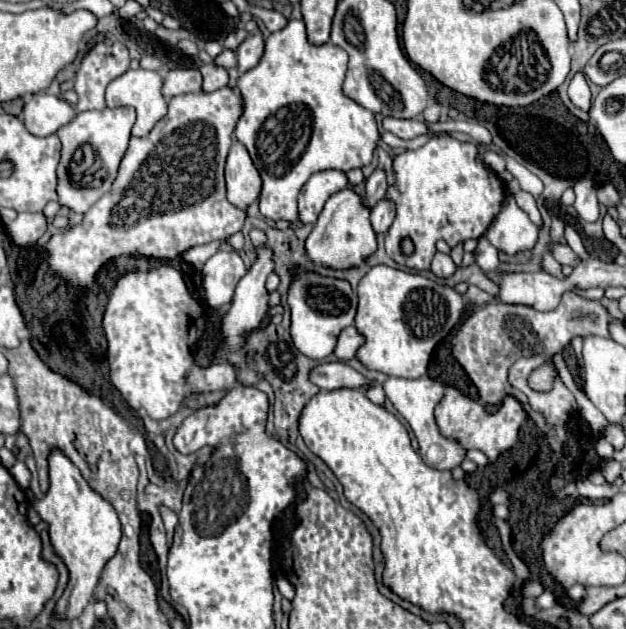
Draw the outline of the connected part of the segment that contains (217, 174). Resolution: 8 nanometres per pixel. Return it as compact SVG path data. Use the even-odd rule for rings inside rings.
M221 88L211 94L185 94L169 100L167 114L155 124L145 138L131 138L129 148L121 160L119 174L109 194L95 202L95 206L83 216L81 224L71 230L51 236L45 246L47 272L61 278L73 292L87 294L95 282L97 272L109 260L119 256L145 256L155 260L175 260L191 246L209 244L213 240L225 240L233 232L243 228L245 212L235 208L225 198L223 168L231 146L233 128L241 116L241 98L233 88Z

